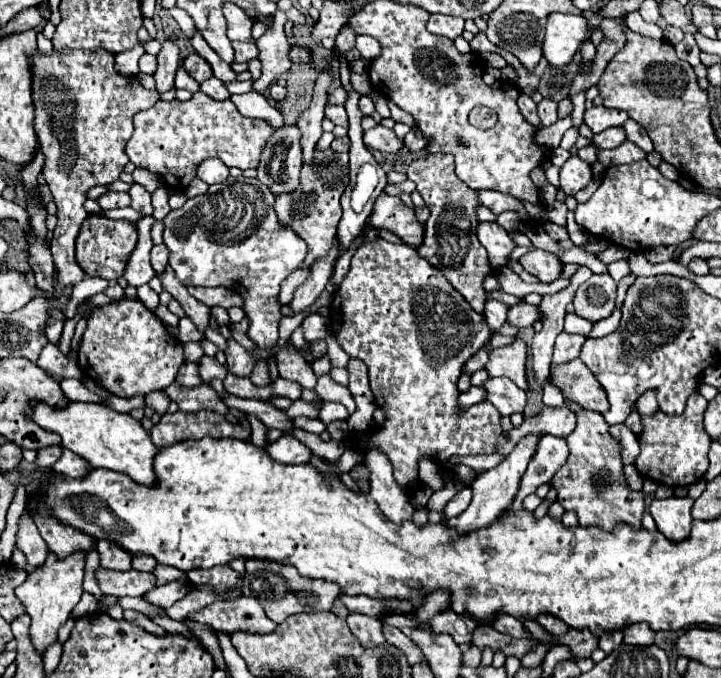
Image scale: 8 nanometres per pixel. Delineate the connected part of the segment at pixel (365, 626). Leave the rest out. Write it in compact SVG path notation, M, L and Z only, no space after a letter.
M349 613L347 625L365 649L375 649L375 647L381 647L385 643L383 623L377 617L367 617L361 613Z

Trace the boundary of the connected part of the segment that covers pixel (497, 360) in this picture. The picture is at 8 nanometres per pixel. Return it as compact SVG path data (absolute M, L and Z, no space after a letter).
M515 339L507 347L491 349L485 369L489 371L491 377L509 377L517 387L527 391L529 385L525 375L525 363L527 363L527 345L521 339Z

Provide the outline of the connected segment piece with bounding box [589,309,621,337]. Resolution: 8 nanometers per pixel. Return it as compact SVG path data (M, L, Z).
M615 309L607 319L593 325L593 331L589 333L589 337L605 337L605 335L613 333L617 329L617 325L619 325L619 319L621 319L621 311Z

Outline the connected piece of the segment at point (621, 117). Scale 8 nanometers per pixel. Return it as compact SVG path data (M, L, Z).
M591 107L585 111L585 123L593 133L601 133L609 127L623 125L629 119L625 111L619 109L607 109L607 107Z

